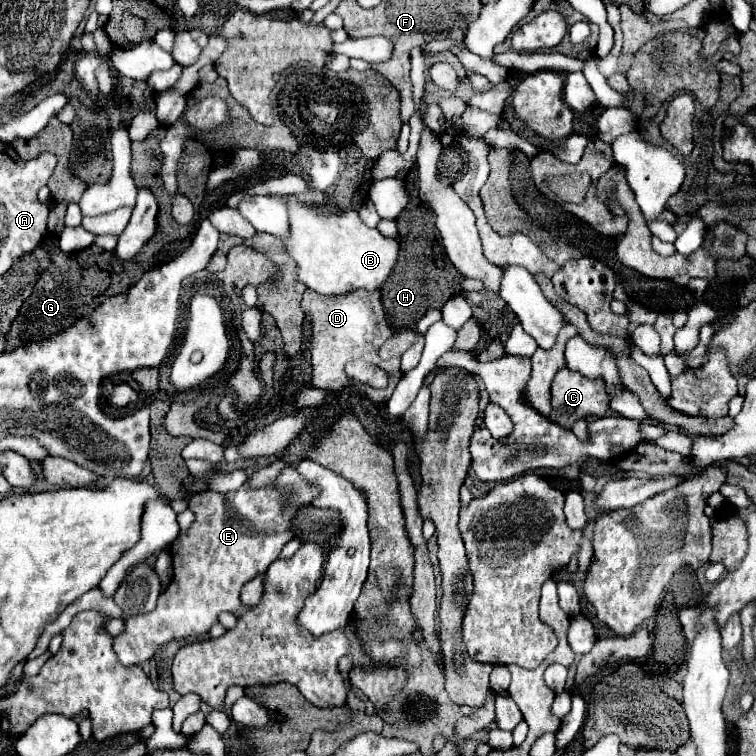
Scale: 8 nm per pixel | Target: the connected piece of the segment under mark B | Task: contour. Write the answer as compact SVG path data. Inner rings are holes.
M279 196L287 202L289 208L289 222L291 222L291 236L285 240L285 248L289 252L289 256L295 258L295 262L299 264L299 272L297 278L309 288L315 290L319 294L347 294L353 290L367 290L367 292L375 292L381 290L383 284L387 282L387 278L391 276L397 258L399 258L399 242L393 238L383 238L381 232L377 228L367 228L357 212L345 212L345 214L323 214L313 206L307 206L305 202L297 202L291 196Z

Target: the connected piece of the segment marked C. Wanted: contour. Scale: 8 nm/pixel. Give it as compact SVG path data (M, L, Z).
M561 368L551 384L551 414L547 420L571 428L579 418L599 418L609 410L611 396L603 380L591 380Z

